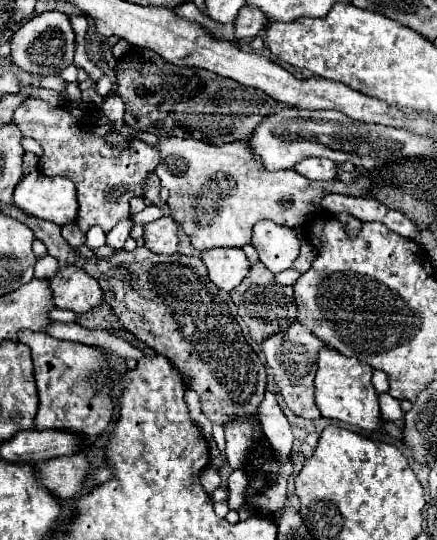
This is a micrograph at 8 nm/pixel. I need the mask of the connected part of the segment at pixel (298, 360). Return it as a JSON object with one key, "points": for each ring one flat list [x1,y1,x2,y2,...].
{"points":[[293,323,287,331,277,333,269,339,265,339,261,343,267,365,273,369,275,375,275,383,279,387,279,393,283,395,287,407,303,417,303,419,317,419,321,417,321,411,315,403,315,387,313,387,313,379,315,379,315,371,317,371,317,351,323,347,325,343,321,339,317,339,313,333,309,333,307,329,303,329,299,323]]}

